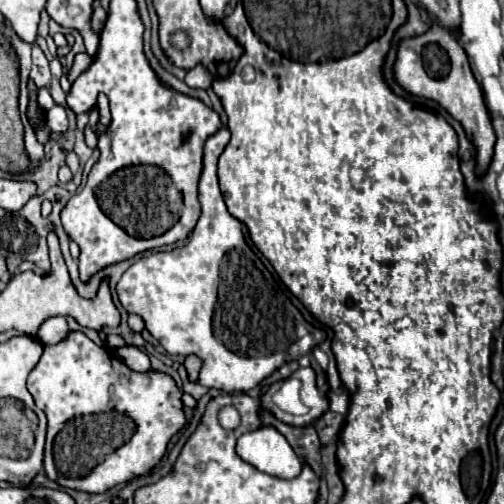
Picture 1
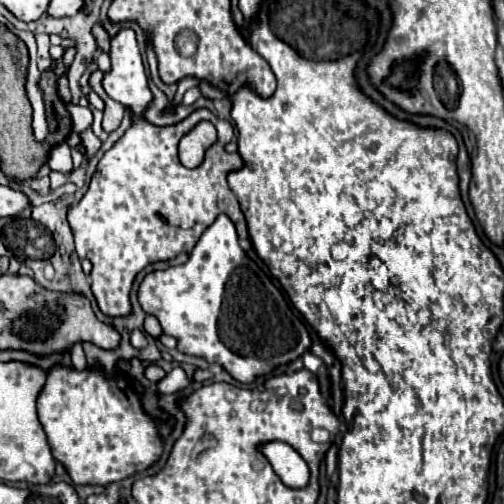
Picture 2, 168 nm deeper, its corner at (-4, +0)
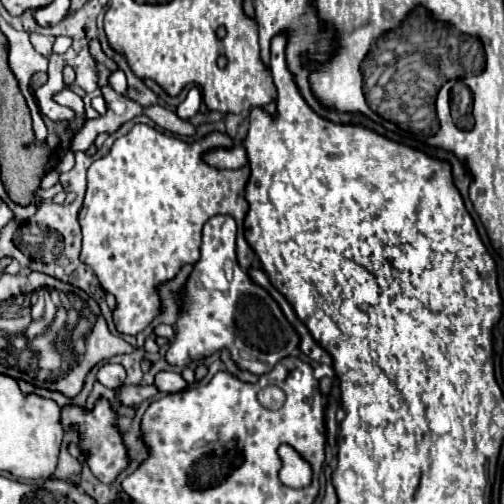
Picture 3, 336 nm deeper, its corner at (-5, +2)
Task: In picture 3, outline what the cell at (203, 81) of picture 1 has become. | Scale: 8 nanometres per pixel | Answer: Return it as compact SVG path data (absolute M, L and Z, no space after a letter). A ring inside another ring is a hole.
M191 88L187 92L187 98L177 106L177 114L181 118L193 118L199 112L199 104L201 104L201 92L199 88Z

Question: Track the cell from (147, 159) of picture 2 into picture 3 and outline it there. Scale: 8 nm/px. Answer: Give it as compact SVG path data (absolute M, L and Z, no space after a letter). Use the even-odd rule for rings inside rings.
M136 124L131 132L127 132L123 138L117 138L113 148L109 150L107 156L95 160L91 166L89 166L89 172L87 172L87 194L85 194L85 202L83 202L83 208L79 212L79 224L81 224L81 230L83 230L83 248L81 248L81 262L85 262L87 266L93 268L95 276L99 278L101 286L111 292L117 300L117 308L113 310L113 322L115 322L115 328L121 332L121 334L139 334L157 314L159 314L159 298L155 292L155 286L161 284L163 280L167 278L173 278L175 272L183 266L183 264L195 264L197 258L199 258L199 244L201 244L201 228L203 224L215 216L215 214L229 214L235 218L237 222L237 258L241 262L241 268L249 268L251 260L253 260L253 250L251 246L247 244L245 236L243 236L243 218L247 214L247 208L249 204L245 202L245 198L241 196L241 190L245 186L245 182L249 180L249 166L243 166L243 168L237 168L237 170L217 170L217 168L211 168L207 166L203 160L201 160L201 154L203 150L211 148L211 146L233 146L233 140L231 136L223 134L223 132L211 132L207 136L203 136L201 140L195 140L195 142L187 142L187 140L175 140L171 136L163 136L163 132L150 127L146 124Z

